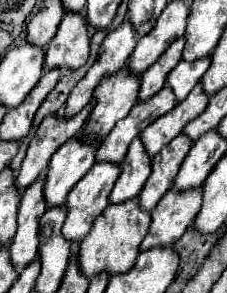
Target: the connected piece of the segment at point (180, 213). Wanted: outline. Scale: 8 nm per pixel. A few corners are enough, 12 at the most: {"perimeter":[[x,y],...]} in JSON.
{"perimeter":[[202,187],[158,201],[140,251],[174,245],[202,207]]}

